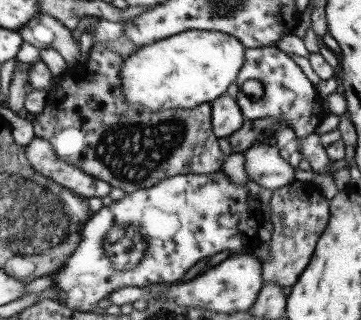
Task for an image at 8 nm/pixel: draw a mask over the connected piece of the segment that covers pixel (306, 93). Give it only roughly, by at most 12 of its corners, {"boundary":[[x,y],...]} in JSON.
{"boundary":[[275,45],[245,50],[234,84],[244,120],[283,117],[314,134],[325,116],[313,84]]}

